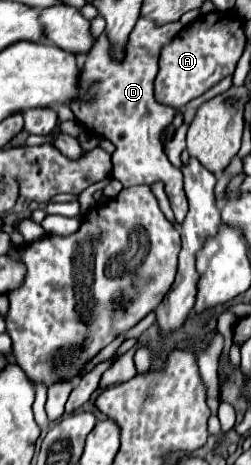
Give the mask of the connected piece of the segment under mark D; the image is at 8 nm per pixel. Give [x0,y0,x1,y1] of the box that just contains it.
[70,17,188,223]

